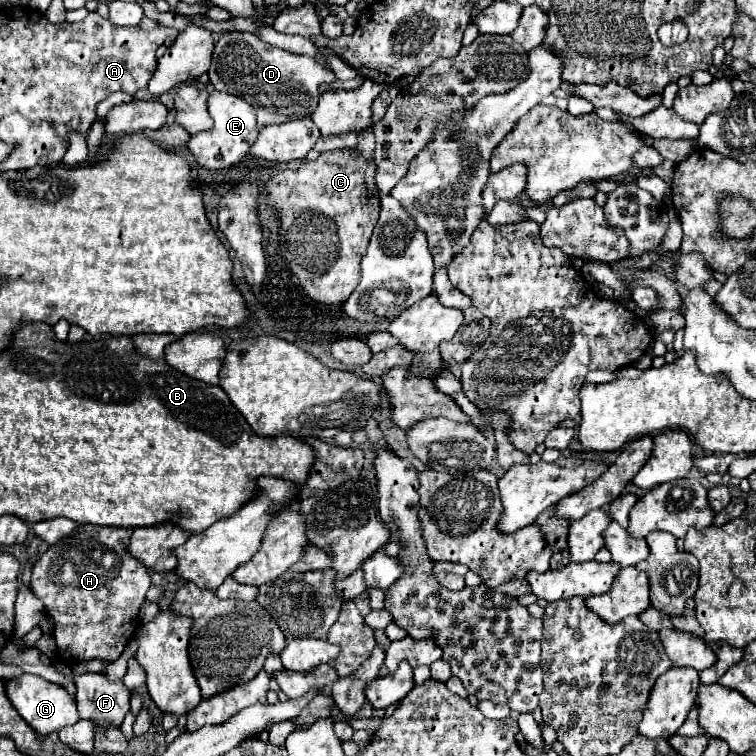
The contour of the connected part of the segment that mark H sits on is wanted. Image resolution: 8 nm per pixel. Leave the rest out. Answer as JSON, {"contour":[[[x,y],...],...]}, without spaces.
{"contour":[[[84,524],[84,526],[80,526],[72,536],[68,536],[66,540],[60,540],[60,542],[52,544],[52,546],[42,554],[42,558],[38,560],[38,564],[34,566],[34,570],[32,570],[32,592],[44,602],[48,616],[54,620],[54,640],[56,640],[58,654],[60,654],[62,660],[66,660],[66,662],[82,662],[82,660],[94,660],[94,658],[98,658],[98,660],[110,660],[110,662],[114,662],[114,660],[118,660],[118,656],[122,654],[126,642],[128,642],[128,640],[134,636],[134,632],[138,630],[138,626],[140,626],[140,622],[136,620],[136,618],[138,618],[138,608],[140,608],[140,604],[144,602],[146,592],[148,592],[148,588],[150,588],[150,574],[148,574],[148,570],[146,570],[146,564],[142,564],[142,560],[138,560],[136,556],[132,556],[132,554],[128,552],[128,544],[130,544],[132,532],[134,532],[132,528]]]}

